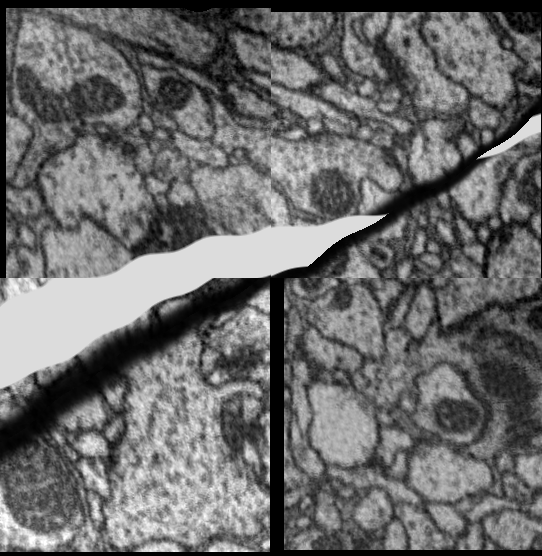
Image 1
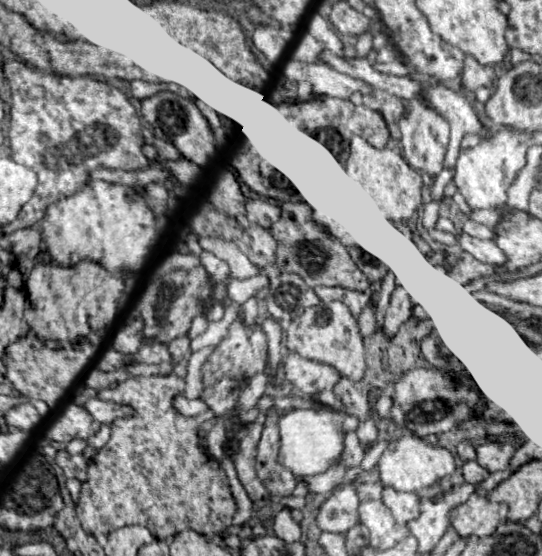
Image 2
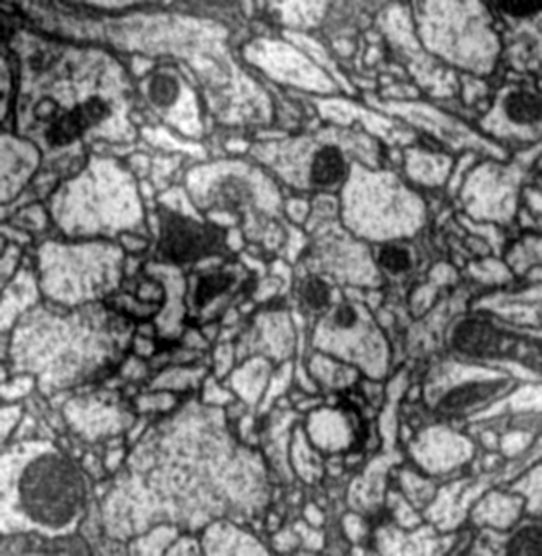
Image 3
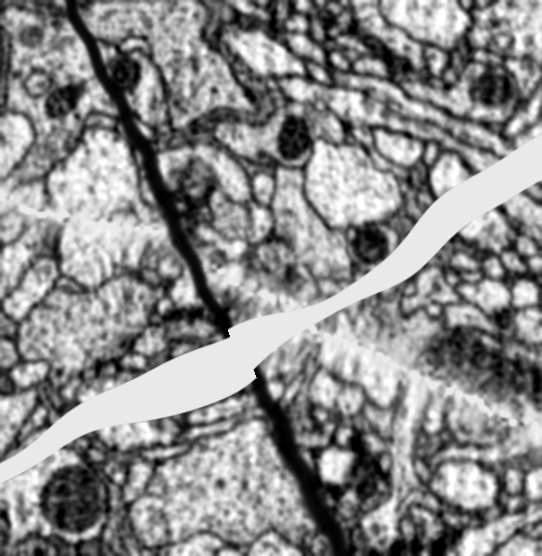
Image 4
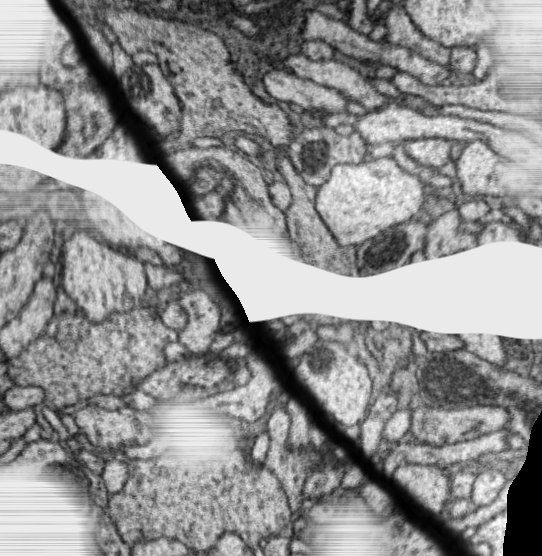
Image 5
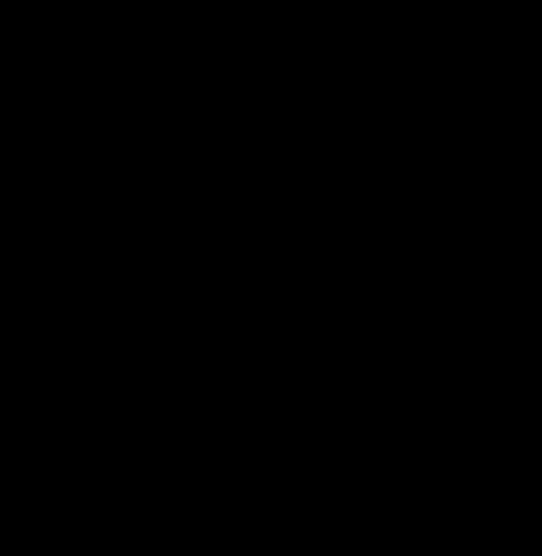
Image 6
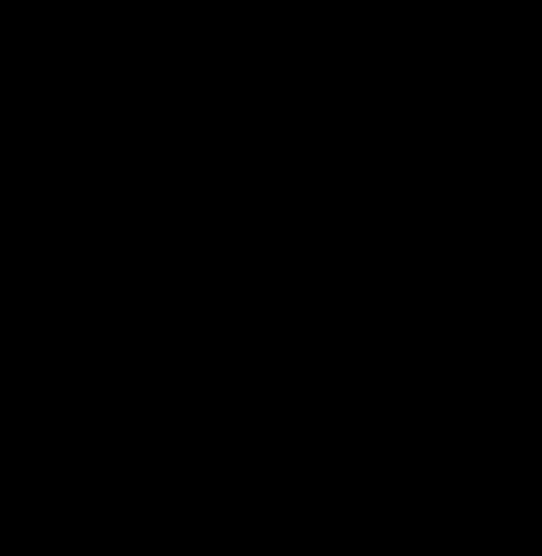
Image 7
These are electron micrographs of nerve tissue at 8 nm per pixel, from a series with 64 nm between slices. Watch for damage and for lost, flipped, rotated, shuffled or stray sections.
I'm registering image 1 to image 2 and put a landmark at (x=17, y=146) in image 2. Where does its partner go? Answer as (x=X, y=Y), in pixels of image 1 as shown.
(x=18, y=98)

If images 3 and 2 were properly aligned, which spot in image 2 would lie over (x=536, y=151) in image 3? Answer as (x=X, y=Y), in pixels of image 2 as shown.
(x=534, y=139)

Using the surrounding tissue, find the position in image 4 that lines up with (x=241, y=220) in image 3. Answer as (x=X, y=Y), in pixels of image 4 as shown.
(x=203, y=209)

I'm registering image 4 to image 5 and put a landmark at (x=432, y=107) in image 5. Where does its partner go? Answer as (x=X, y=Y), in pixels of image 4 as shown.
(x=403, y=102)

